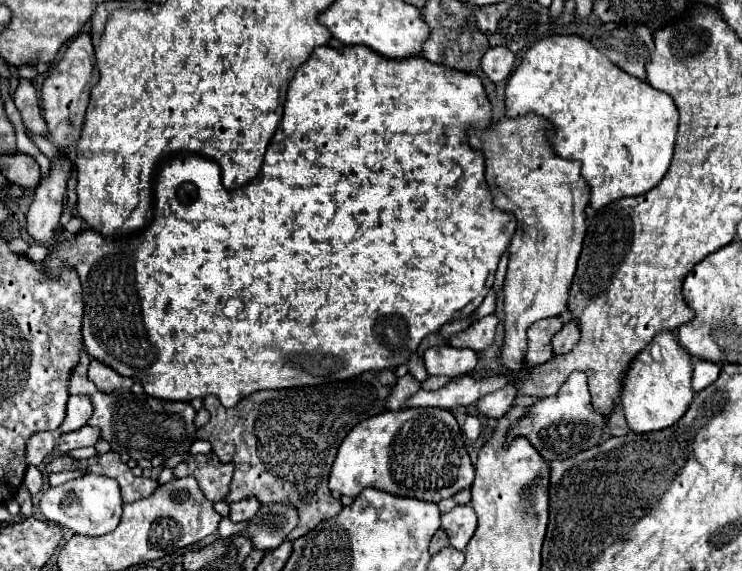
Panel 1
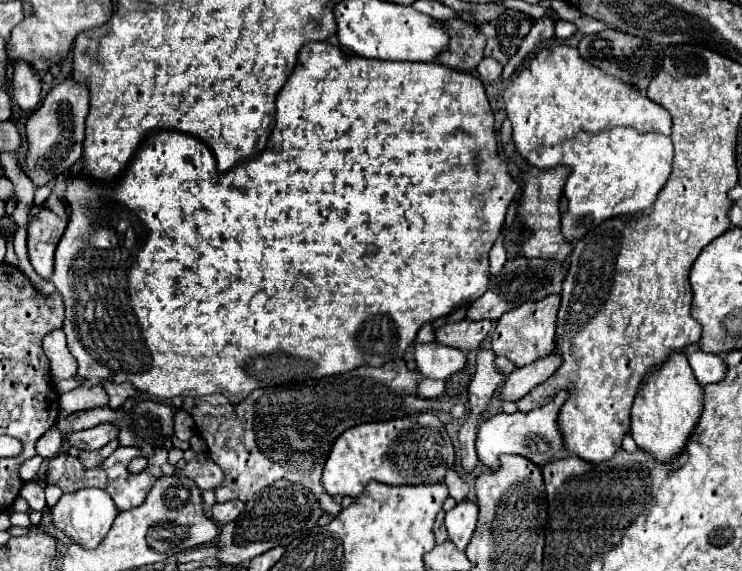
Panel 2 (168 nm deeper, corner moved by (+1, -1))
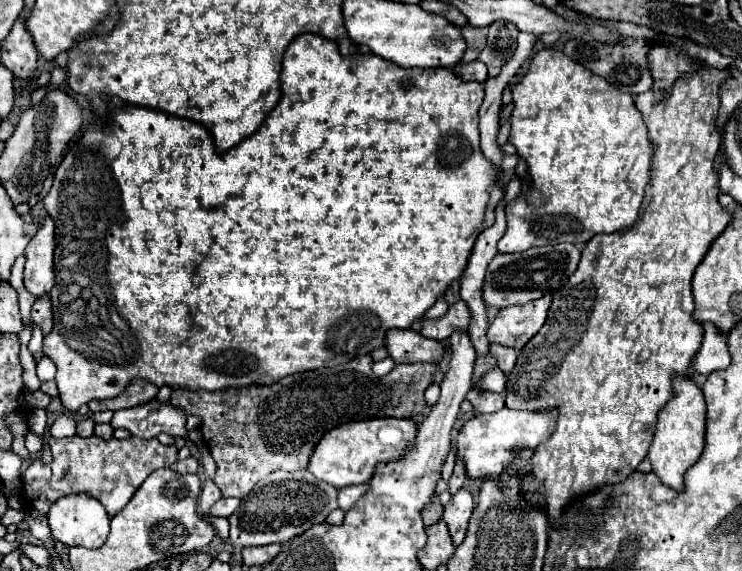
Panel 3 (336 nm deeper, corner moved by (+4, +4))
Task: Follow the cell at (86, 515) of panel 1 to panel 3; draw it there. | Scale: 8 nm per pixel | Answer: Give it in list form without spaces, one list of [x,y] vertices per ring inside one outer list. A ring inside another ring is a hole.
[[[88,495],[62,497],[50,507],[50,513],[48,513],[48,525],[50,525],[52,535],[68,547],[72,547],[72,545],[82,545],[88,549],[100,547],[110,533],[108,523],[110,523],[110,517],[106,513],[104,505],[98,499],[92,499]]]

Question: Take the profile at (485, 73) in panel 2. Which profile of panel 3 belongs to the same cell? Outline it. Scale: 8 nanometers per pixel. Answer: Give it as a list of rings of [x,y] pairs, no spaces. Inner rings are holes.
[[[472,61],[472,63],[460,63],[452,69],[460,79],[464,81],[478,81],[484,83],[486,81],[486,65],[482,65],[482,61]]]

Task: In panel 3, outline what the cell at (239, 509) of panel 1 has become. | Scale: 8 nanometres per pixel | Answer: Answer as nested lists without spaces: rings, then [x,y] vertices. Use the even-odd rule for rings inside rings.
[[[220,497],[212,507],[210,507],[210,515],[212,517],[230,517],[236,509],[238,509],[238,505],[240,505],[240,499],[224,499],[224,497]]]

